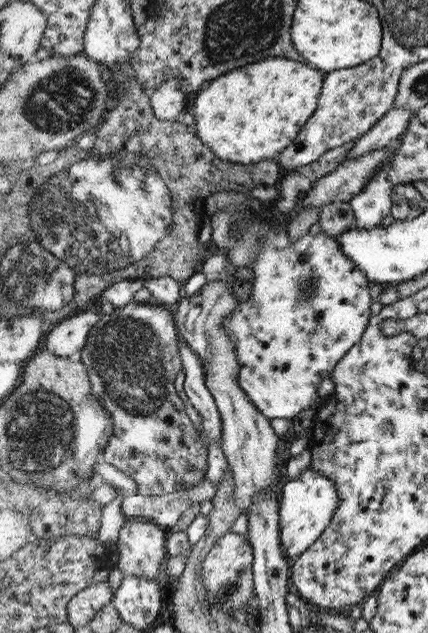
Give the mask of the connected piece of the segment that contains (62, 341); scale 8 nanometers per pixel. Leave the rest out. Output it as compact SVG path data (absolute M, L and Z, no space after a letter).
M94 309L57 321L46 339L45 347L61 357L79 357L86 348L91 331L97 327L102 317L103 314Z

